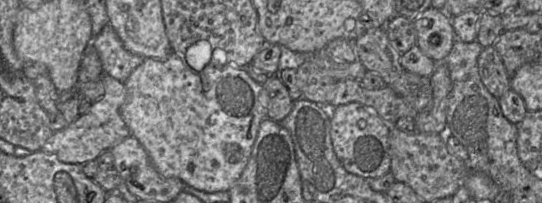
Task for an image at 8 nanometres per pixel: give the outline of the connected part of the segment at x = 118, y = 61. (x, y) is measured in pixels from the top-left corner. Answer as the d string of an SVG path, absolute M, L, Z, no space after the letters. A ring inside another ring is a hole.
M111 25L104 26L102 31L92 39L92 45L99 54L104 73L122 83L145 58L125 49Z

